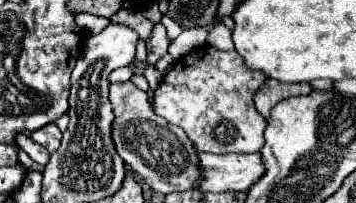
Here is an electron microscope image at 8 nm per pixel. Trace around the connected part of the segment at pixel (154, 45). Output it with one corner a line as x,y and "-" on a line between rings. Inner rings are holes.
156,23
152,29
150,39
146,39
146,49
148,49
148,63
154,65
162,55
166,55
170,39
166,37
166,27
162,23

